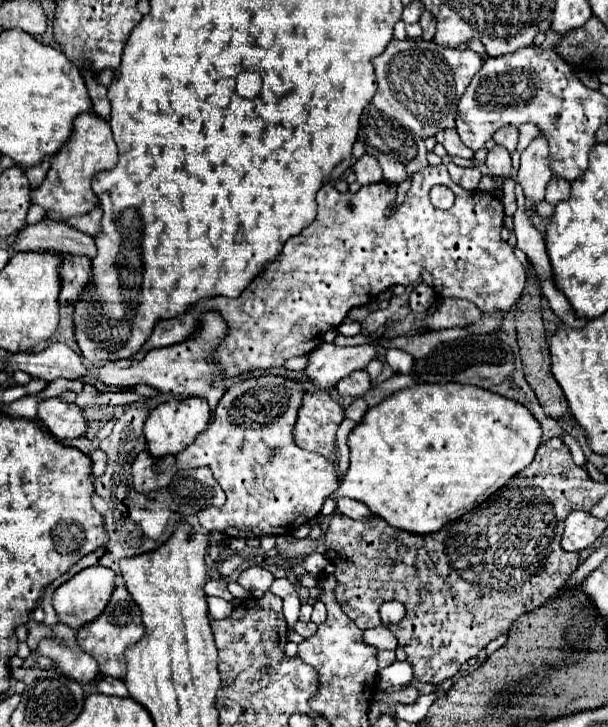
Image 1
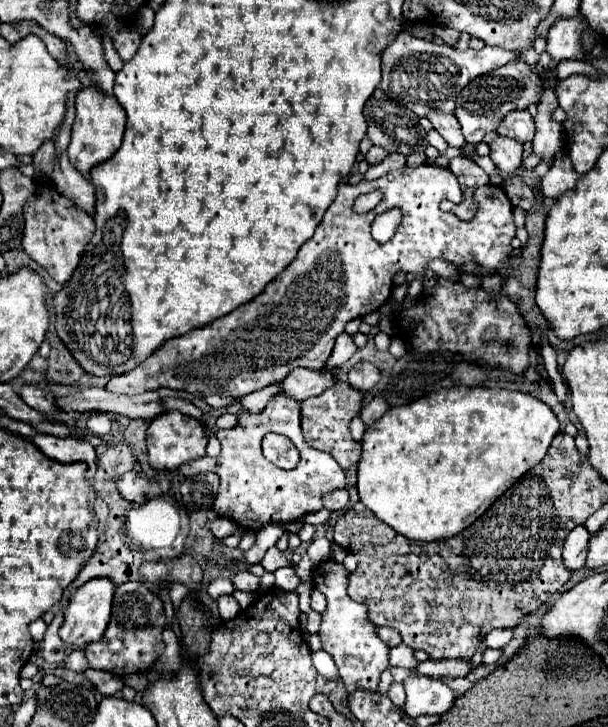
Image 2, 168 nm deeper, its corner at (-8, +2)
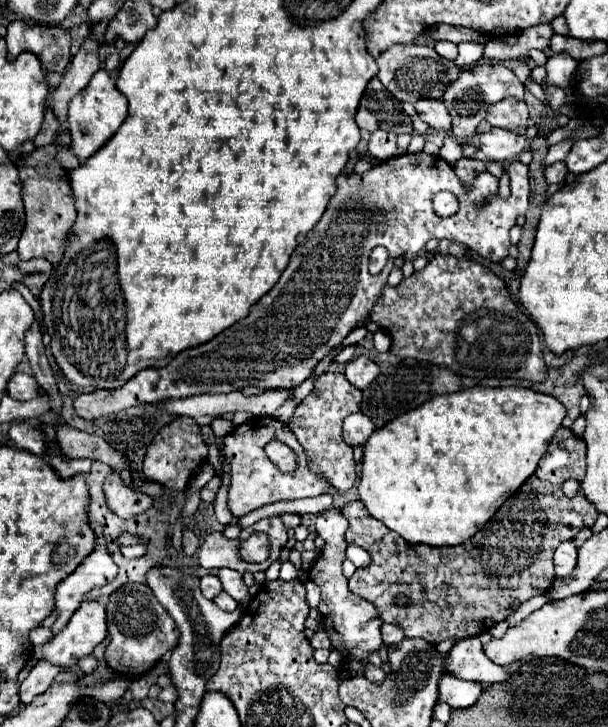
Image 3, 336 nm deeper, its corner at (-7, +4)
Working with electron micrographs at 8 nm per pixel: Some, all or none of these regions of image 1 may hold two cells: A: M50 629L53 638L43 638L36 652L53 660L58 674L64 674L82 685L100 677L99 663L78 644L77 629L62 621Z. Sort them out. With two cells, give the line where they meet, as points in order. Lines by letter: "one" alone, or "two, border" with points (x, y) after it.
A: one

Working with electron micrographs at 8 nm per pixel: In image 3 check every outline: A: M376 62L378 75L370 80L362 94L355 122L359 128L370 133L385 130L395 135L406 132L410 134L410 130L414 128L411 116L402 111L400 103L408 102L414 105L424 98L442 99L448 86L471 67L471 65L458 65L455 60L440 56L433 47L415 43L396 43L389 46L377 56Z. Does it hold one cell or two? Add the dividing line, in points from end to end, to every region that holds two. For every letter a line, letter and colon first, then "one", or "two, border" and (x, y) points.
A: two, border (377, 76), (379, 81), (400, 102)

